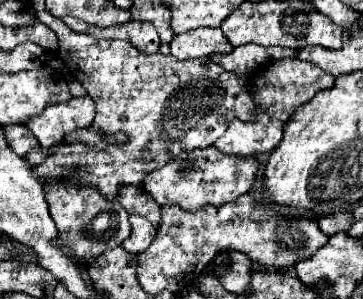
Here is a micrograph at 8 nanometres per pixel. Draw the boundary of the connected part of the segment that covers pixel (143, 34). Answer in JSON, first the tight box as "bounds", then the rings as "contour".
{"bounds":[64,18,160,54],"contour":[[[64,18],[66,26],[70,26],[74,32],[82,32],[82,34],[90,34],[94,38],[122,38],[122,40],[128,40],[132,46],[136,46],[140,52],[146,52],[146,54],[154,54],[158,52],[158,46],[160,46],[160,40],[158,40],[158,34],[156,30],[152,28],[152,24],[142,24],[142,22],[126,22],[126,24],[120,24],[120,26],[110,26],[110,28],[98,28],[98,26],[92,26],[92,24],[86,24],[78,18]]]}

